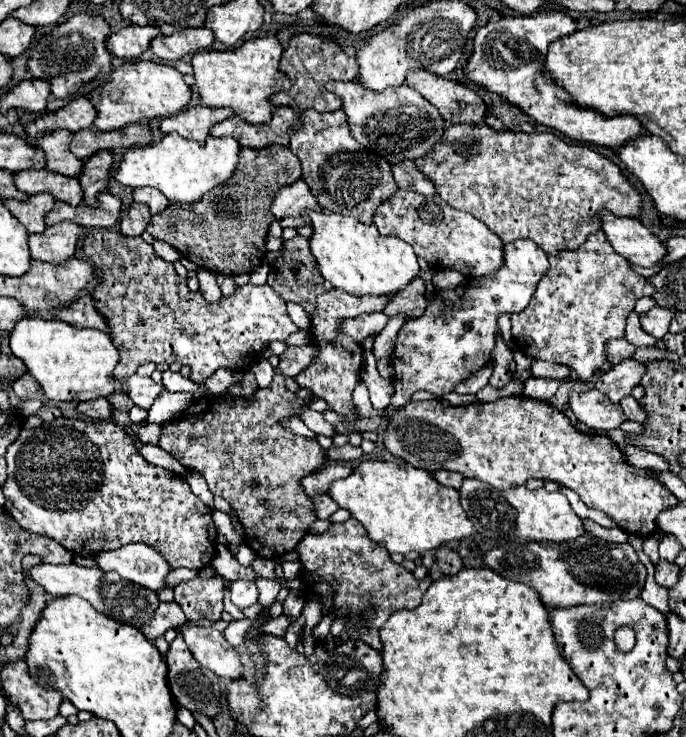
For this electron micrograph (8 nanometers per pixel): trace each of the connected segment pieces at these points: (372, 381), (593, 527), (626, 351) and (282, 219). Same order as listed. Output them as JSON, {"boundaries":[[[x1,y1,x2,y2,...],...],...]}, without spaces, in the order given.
{"boundaries":[[[364,352,362,382,364,382,366,388,370,390,372,406,374,406,376,410,388,408,388,404,390,404,390,400,392,400,392,394,394,394,394,388,392,388,392,382,390,382,390,380,384,380,384,378,378,374,376,358,374,358,372,352]],[[584,520,584,528,586,528,586,532,588,534,592,534,592,536,596,536,596,538,600,538,600,540,606,540,606,542,612,542,614,544,623,544,626,542,626,533,624,530,620,530,618,526,614,526,614,528,604,528,604,526,600,526,600,524,596,524,594,520]],[[620,338,620,340,610,340,606,344,606,352,608,352,608,362,610,366,616,366,620,364,620,360,628,360,632,358,632,354,638,350,638,346,630,344,626,338]],[[304,180,284,186,272,202,272,214,276,216,276,220,282,228,312,226,312,222,308,220,308,210,324,212,320,208,320,204,316,204,316,196,312,196,312,192,310,192,308,184,304,184]]]}

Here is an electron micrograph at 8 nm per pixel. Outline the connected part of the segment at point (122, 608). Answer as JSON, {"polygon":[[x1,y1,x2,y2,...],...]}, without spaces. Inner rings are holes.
{"polygon":[[74,562,72,564,60,564,60,566,38,564,38,566,30,568,30,576,34,582,44,586,52,598,76,594,76,596,88,600,96,610,110,616,112,620,126,622,134,628,142,628,146,622,150,622,158,604,160,604,156,592,152,592,140,584,132,584,132,582,116,576,116,572,102,572,96,568,80,568]]}

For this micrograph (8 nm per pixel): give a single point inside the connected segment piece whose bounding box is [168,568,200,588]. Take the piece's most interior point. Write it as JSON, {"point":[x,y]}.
{"point":[180,574]}

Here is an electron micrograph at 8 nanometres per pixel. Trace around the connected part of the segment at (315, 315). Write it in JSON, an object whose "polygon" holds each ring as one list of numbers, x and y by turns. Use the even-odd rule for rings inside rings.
{"polygon":[[332,288,318,296,318,308,310,314,314,336,324,336,324,330,336,330,336,324,342,318,360,316,364,312,382,312,386,304,386,296,354,296]]}

